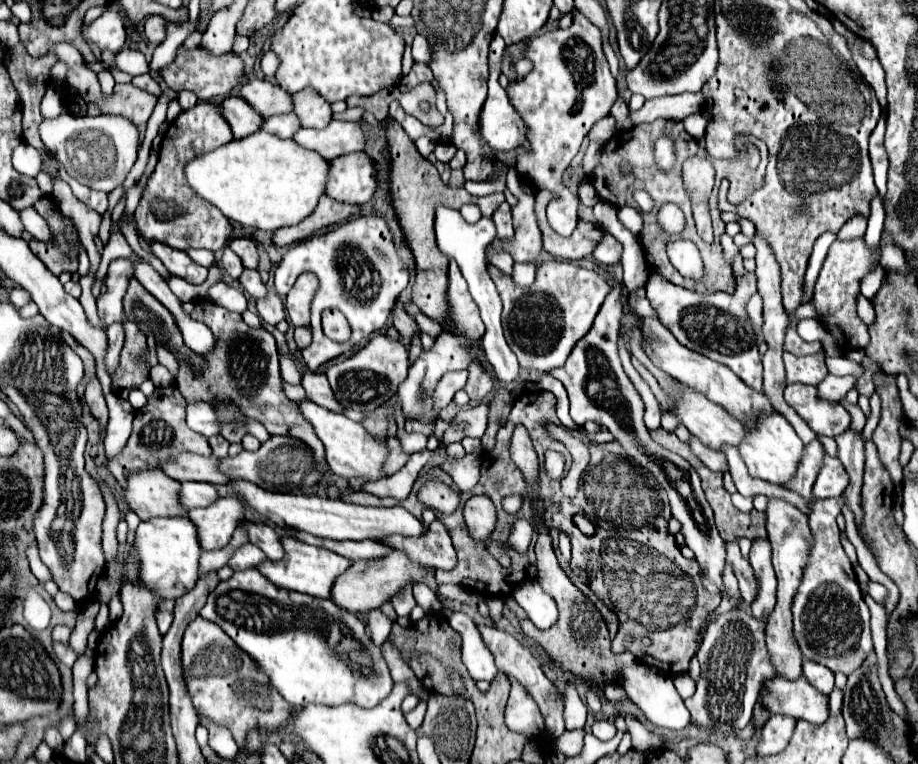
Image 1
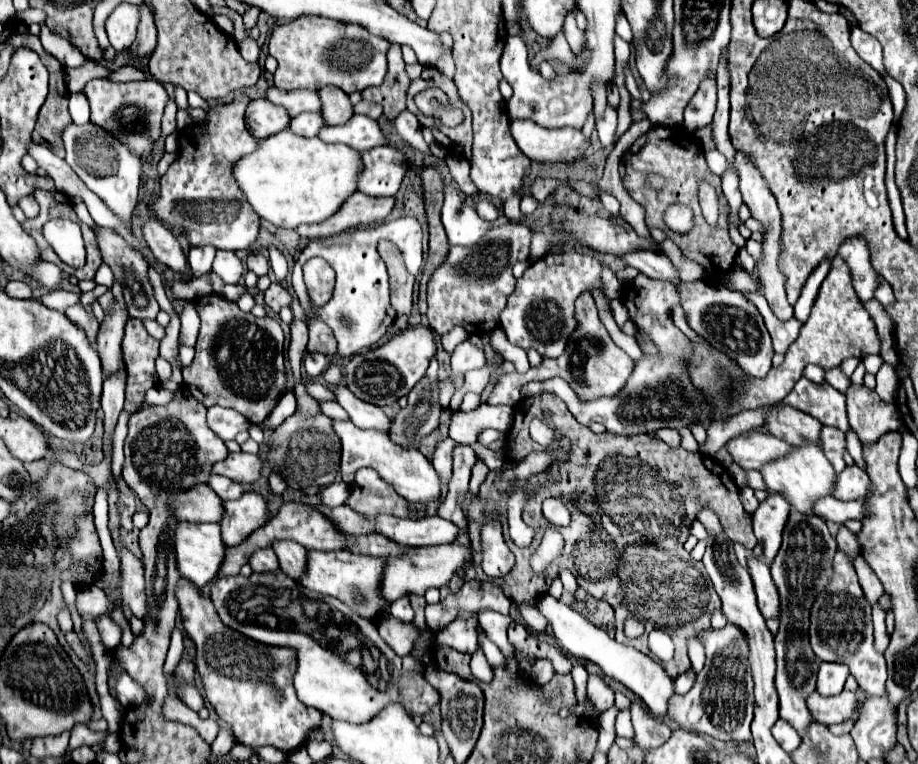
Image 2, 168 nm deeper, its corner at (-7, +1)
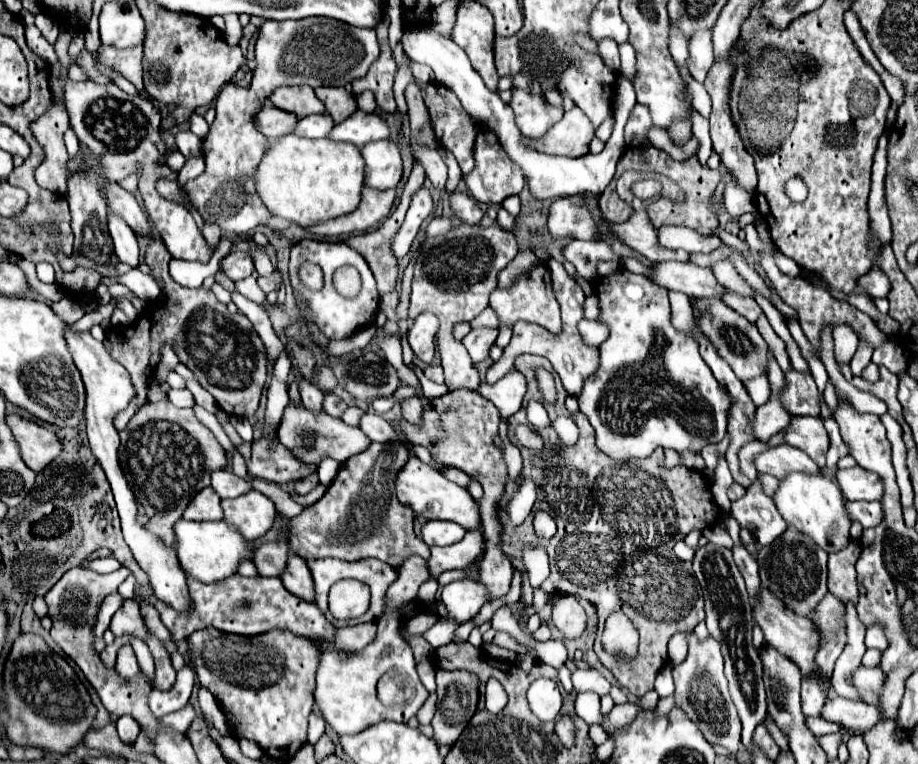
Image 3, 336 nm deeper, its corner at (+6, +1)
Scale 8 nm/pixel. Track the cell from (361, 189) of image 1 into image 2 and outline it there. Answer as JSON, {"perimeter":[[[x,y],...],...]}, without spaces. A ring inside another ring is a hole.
{"perimeter":[[[377,146],[361,154],[363,168],[357,190],[367,196],[395,196],[405,176],[405,156],[391,146]]]}

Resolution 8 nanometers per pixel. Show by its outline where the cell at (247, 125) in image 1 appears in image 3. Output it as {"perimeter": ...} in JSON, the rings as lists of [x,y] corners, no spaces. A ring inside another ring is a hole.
{"perimeter":[[[264,106],[256,116],[256,128],[270,140],[292,134],[298,124],[298,116],[284,112],[276,106]]]}

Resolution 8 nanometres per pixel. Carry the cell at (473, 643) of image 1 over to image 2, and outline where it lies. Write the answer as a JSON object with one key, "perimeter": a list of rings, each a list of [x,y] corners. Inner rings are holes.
{"perimeter":[[[461,618],[453,620],[447,628],[439,630],[435,634],[435,642],[447,644],[447,646],[455,648],[457,652],[473,656],[479,648],[477,632],[475,632],[475,620],[461,620]]]}

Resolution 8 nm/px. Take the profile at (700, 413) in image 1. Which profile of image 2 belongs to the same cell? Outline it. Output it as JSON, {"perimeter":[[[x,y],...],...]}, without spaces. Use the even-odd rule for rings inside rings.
{"perimeter":[[[743,432],[735,438],[731,438],[725,444],[727,452],[731,454],[733,462],[737,462],[743,468],[759,470],[761,464],[771,462],[779,456],[785,456],[785,452],[791,452],[791,446],[771,434],[765,432]]]}

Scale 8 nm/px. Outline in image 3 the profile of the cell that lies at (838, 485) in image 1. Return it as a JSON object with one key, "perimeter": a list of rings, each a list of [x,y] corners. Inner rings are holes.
{"perimeter":[[[860,466],[838,470],[838,484],[846,500],[882,500],[884,484],[876,472],[868,472]]]}

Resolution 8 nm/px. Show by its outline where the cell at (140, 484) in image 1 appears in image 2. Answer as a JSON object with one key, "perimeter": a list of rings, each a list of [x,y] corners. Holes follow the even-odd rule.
{"perimeter":[[[195,484],[189,490],[181,490],[173,500],[167,500],[167,508],[177,520],[217,522],[223,514],[223,500],[207,484]]]}

